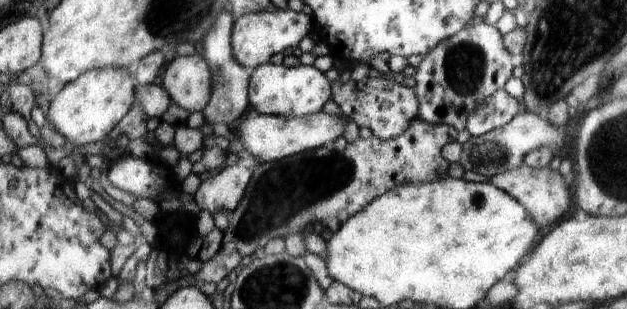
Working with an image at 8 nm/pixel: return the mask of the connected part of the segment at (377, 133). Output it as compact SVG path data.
M391 74L378 76L365 76L362 80L352 80L343 83L340 78L331 81L331 100L341 109L345 117L350 117L356 124L367 126L374 137L388 141L397 138L410 122L417 118L419 101L411 87L397 83Z

